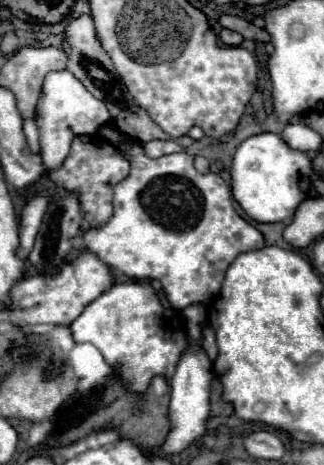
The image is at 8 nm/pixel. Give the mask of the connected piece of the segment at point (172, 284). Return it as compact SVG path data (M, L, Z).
M133 145L131 149L135 151L125 151L127 159L131 161L131 173L129 179L121 181L115 187L113 217L101 227L89 227L83 233L83 245L89 253L97 255L111 271L117 271L127 279L161 281L167 301L179 311L191 303L209 305L217 299L221 283L225 279L225 271L235 261L235 257L251 249L261 249L265 245L263 235L233 209L231 187L217 173L201 175L195 169L193 155L181 151L159 159L149 159L141 153L139 145Z

